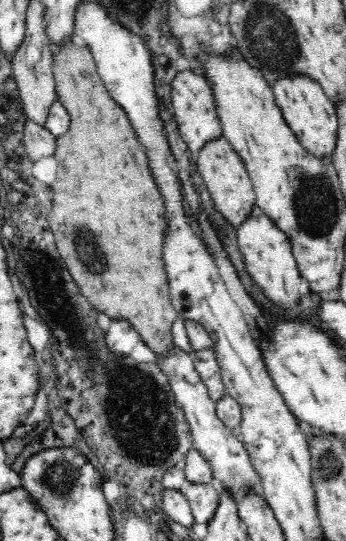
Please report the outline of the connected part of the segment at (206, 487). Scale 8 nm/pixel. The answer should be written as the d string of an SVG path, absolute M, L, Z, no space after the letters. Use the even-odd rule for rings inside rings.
M188 483L181 489L188 499L196 523L207 524L213 519L219 507L219 489L217 484L191 484Z

